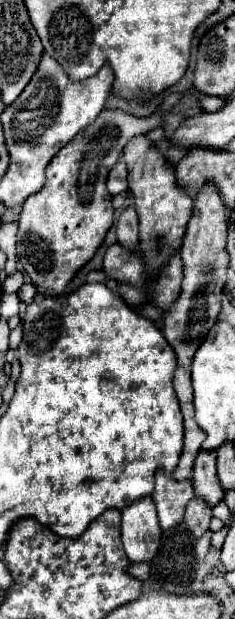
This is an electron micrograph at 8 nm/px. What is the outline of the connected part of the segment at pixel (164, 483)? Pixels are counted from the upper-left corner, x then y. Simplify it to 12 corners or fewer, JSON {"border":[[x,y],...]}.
{"border":[[156,472],[152,500],[162,532],[184,518],[194,498],[190,482]]}

